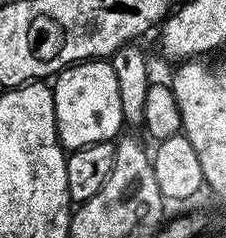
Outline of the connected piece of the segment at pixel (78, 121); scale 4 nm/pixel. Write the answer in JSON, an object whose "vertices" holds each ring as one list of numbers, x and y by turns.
{"vertices":[[107,59,80,61,77,65,69,65,61,70,53,81,53,103,59,144,67,151,89,147,102,141,115,141,121,133,119,128,124,128,125,125,121,111,121,94,117,92,117,75,113,75,113,67]]}

